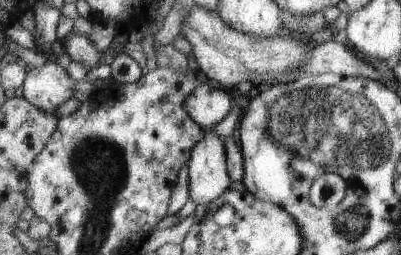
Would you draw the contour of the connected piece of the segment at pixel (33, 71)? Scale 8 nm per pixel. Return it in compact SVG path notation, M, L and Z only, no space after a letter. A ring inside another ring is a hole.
M48 58L42 66L29 68L23 83L24 97L43 112L55 114L60 118L57 108L63 102L74 98L74 86L77 82L69 76L55 58Z

